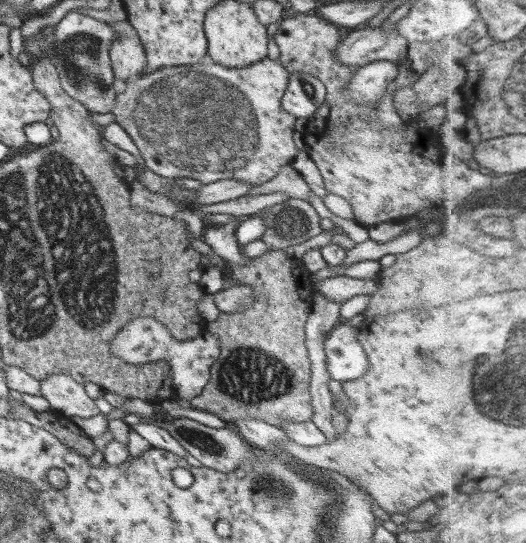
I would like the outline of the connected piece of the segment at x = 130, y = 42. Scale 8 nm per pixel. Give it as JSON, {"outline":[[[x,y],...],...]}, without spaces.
{"outline":[[[127,19],[111,23],[111,27],[117,33],[110,49],[110,65],[114,79],[126,81],[131,76],[141,75],[147,66],[147,56],[135,28]]]}

